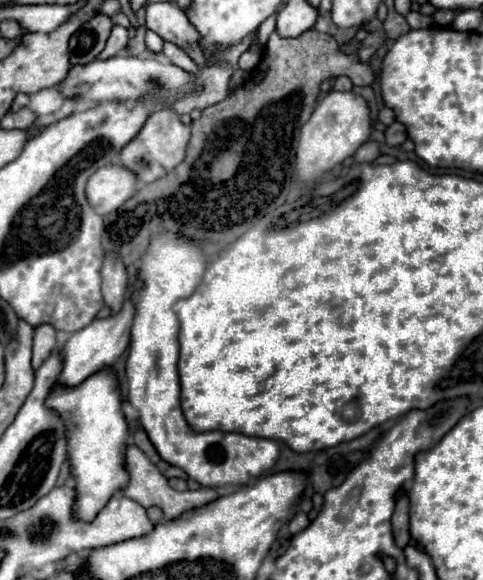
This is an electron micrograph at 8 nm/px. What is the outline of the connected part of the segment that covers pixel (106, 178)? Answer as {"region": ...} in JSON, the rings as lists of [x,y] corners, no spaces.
{"region":[[[102,166],[94,172],[86,186],[88,202],[96,208],[98,214],[116,212],[124,200],[130,200],[138,190],[138,180],[134,172],[128,172],[124,166]]]}

